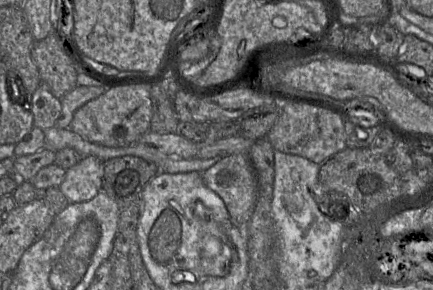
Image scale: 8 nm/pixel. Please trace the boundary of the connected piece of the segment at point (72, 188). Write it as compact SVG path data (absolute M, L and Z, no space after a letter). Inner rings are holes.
M84 156L66 170L60 189L69 203L83 202L96 196L103 187L103 161L96 156Z

